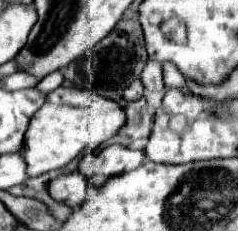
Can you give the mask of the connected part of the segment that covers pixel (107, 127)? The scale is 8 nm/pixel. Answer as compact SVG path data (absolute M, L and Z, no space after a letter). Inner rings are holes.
M56 88L46 94L44 106L30 118L28 130L24 134L24 146L20 150L26 160L28 178L40 176L44 172L64 168L84 150L98 150L108 138L112 138L126 122L124 110L108 98L92 94L82 88Z

